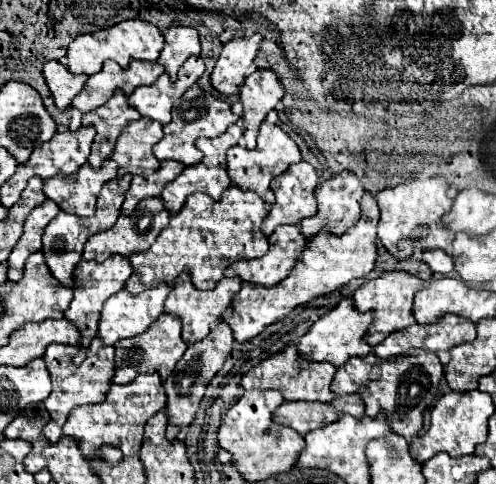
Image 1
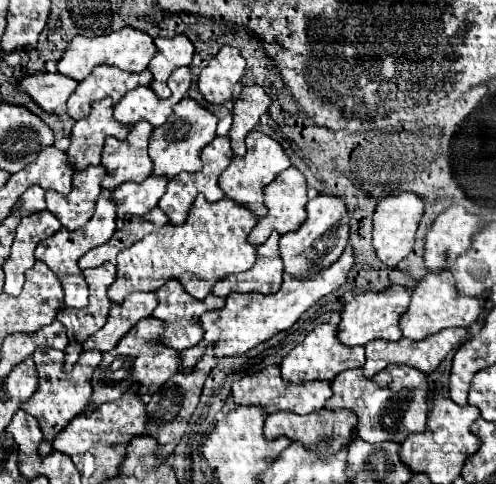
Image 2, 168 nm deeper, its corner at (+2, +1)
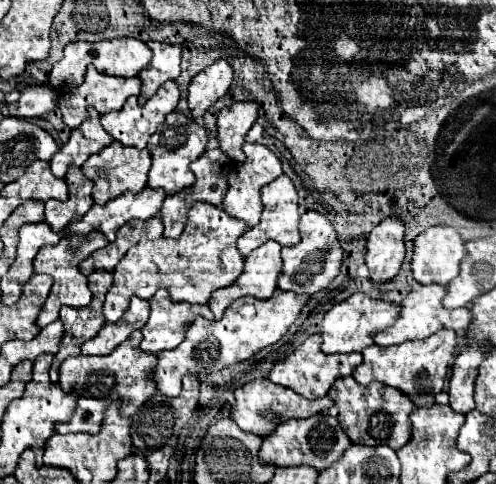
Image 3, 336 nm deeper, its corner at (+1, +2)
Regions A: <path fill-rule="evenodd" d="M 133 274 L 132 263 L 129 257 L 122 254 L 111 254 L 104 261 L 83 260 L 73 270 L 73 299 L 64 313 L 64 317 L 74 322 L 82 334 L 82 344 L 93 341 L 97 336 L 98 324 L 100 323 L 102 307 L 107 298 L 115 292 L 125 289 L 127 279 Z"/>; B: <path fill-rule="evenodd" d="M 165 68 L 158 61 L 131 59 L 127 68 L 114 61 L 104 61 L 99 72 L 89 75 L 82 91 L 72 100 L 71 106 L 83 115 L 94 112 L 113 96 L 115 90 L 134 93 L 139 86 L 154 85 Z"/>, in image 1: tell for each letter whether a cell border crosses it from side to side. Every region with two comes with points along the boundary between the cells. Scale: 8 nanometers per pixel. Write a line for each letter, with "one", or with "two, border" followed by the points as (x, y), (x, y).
A: one
B: one

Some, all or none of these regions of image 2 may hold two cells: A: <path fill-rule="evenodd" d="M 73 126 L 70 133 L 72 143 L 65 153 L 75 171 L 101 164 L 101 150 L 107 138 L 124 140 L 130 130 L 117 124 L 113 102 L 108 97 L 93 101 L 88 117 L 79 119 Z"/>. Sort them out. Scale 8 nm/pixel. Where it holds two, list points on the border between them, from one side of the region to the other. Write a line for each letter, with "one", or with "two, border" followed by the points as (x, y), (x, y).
A: one

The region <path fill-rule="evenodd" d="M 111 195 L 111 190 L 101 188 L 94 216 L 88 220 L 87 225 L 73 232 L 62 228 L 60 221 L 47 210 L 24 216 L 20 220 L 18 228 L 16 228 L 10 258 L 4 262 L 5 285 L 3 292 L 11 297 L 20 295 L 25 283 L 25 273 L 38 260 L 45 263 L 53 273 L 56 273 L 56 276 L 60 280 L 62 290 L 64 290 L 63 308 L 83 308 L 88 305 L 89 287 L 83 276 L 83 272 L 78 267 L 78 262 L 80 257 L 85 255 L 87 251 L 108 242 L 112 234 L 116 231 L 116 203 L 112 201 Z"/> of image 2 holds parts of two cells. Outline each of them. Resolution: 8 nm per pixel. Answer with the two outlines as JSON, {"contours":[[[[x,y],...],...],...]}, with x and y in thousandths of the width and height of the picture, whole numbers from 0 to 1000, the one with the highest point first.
{"contours":[[[[204,388],[204,399],[196,411],[190,446],[177,455],[175,465],[161,473],[139,479],[135,473],[119,473],[119,481],[103,486],[81,498],[71,514],[71,535],[91,543],[95,552],[113,564],[121,579],[127,607],[127,636],[167,636],[179,626],[179,593],[167,570],[167,562],[157,552],[161,531],[171,527],[188,510],[200,510],[218,500],[226,483],[234,477],[234,419],[226,415],[226,399],[220,390]]],[[[95,434],[48,446],[40,455],[32,471],[20,533],[8,541],[6,550],[8,605],[22,614],[40,610],[50,585],[50,564],[75,537],[71,535],[73,508],[81,504],[81,498],[119,481],[123,471],[121,457]]]]}

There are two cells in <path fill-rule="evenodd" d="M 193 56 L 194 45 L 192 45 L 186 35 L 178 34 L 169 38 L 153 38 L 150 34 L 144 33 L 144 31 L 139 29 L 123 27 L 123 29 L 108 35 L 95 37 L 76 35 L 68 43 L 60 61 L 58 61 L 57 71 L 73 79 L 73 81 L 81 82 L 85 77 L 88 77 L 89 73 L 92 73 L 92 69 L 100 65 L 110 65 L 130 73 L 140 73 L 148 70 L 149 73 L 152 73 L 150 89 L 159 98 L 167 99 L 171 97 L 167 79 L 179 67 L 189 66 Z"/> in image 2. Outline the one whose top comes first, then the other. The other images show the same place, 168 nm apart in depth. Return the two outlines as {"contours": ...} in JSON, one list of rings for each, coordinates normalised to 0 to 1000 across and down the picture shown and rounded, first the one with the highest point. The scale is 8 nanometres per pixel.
{"contours":[[[[248,56],[248,60],[218,72],[192,76],[153,72],[137,89],[121,126],[117,126],[115,147],[153,169],[167,167],[179,151],[185,151],[185,143],[202,134],[222,134],[262,151],[282,151],[296,145],[315,110],[317,97],[310,93],[310,79],[302,70],[268,56]]],[[[367,70],[341,79],[313,76],[310,93],[317,110],[296,138],[300,151],[306,151],[306,171],[300,178],[321,202],[337,205],[345,200],[337,163],[361,138],[383,134],[391,116],[391,93],[379,74]]]]}

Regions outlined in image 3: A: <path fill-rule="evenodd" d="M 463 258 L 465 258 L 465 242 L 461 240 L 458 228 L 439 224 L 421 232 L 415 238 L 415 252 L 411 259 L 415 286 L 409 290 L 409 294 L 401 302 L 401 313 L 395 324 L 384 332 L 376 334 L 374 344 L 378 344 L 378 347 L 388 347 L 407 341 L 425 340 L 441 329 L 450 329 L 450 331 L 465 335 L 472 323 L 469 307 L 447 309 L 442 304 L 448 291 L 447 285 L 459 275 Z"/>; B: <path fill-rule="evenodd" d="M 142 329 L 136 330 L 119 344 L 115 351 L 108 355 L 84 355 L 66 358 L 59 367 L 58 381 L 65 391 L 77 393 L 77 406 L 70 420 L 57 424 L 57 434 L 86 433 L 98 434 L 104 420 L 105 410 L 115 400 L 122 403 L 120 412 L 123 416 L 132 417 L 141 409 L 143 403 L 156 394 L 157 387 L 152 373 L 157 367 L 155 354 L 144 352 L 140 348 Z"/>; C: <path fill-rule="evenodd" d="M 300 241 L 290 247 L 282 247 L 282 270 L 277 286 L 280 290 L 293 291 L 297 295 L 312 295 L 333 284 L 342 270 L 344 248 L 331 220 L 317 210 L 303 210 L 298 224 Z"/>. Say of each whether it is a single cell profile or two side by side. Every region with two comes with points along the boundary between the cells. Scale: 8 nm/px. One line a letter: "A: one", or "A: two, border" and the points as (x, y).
A: two, border (416, 283), (440, 283), (446, 285)
B: one
C: one

